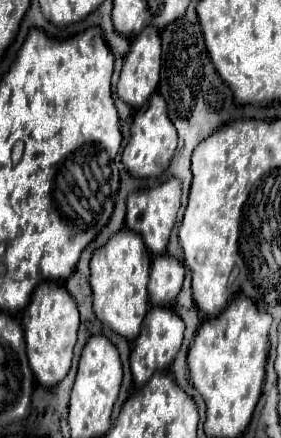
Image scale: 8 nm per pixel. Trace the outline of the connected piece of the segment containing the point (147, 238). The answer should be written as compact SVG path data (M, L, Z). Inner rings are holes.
M169 177L167 181L163 181L157 187L151 189L143 189L143 191L133 191L127 197L127 219L125 225L131 227L131 231L139 231L139 235L143 235L143 241L147 243L147 249L153 255L161 255L167 247L171 229L175 225L175 217L177 211L181 207L181 181L179 177Z

